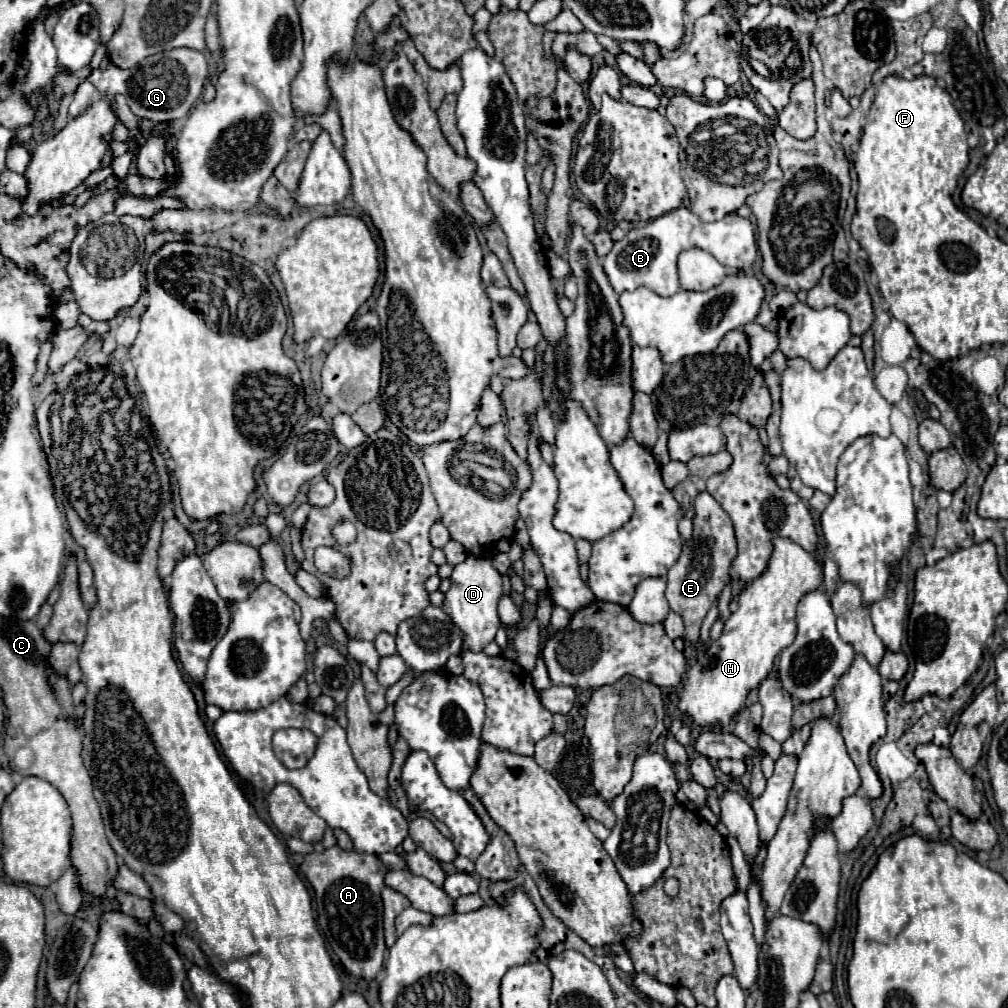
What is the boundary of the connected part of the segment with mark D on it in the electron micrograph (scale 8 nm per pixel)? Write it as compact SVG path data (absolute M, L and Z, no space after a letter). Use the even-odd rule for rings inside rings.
M468 555L464 563L454 567L450 583L452 585L444 595L442 609L452 617L456 627L464 633L464 649L480 653L488 643L494 641L496 631L500 629L498 601L502 597L502 575L494 569L490 559Z

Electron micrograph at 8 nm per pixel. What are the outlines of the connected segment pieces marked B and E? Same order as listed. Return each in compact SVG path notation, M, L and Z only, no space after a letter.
M678 207L658 219L652 219L644 227L630 229L622 241L614 243L612 251L604 257L602 267L610 279L610 285L618 295L622 291L632 291L644 285L662 297L670 297L680 291L678 269L676 269L678 253L690 247L700 247L712 253L728 269L744 269L744 271L752 267L758 253L750 219L740 215L726 215L722 221L704 223L690 209Z
M700 493L694 501L696 517L694 517L694 535L684 543L682 555L678 563L668 571L668 587L666 599L670 609L684 619L686 639L696 643L700 639L700 625L706 617L712 601L720 595L722 587L730 581L730 567L736 557L736 537L734 527L728 513L720 507L720 503L710 493Z

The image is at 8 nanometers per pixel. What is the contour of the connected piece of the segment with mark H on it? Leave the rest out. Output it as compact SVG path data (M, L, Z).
M774 539L774 553L768 561L768 569L762 577L752 581L740 595L738 609L726 621L724 633L718 641L706 649L706 653L688 669L686 679L682 683L682 691L678 693L678 709L690 717L690 723L698 727L714 727L714 725L730 725L730 721L744 707L746 697L752 689L756 689L772 671L776 655L788 647L796 637L796 607L804 593L816 591L822 583L822 569L818 557L804 551L790 539Z

